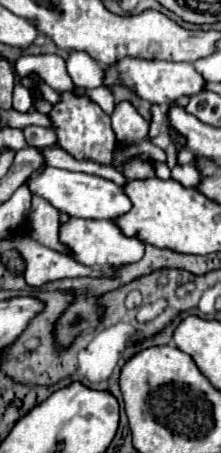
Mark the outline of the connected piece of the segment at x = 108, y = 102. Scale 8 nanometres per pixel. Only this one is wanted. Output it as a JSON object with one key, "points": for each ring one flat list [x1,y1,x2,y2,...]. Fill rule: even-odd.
{"points":[[102,85,95,89,75,87,74,92,78,96,88,96,91,100,95,101,105,113,108,115,112,114,115,107,115,103,113,102,112,87,105,85]]}

